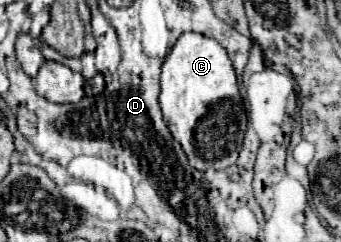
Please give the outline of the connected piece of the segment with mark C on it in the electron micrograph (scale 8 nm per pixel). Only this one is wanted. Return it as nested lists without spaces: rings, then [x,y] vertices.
[[[200,33],[180,35],[164,59],[160,85],[160,107],[174,139],[180,139],[178,135],[190,135],[194,139],[194,153],[212,169],[234,165],[242,149],[248,117],[226,49],[216,39]]]

